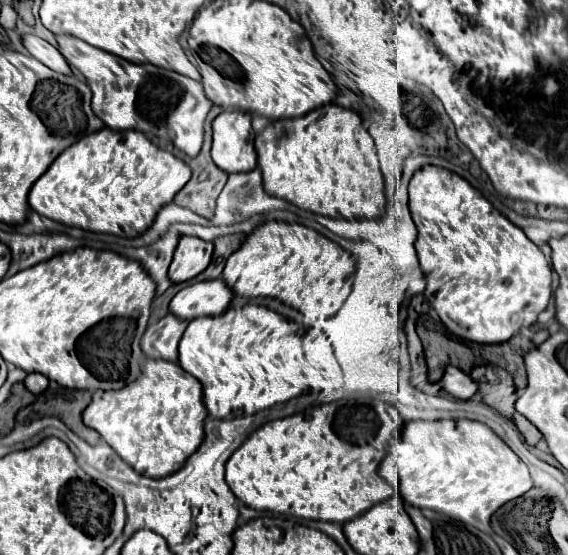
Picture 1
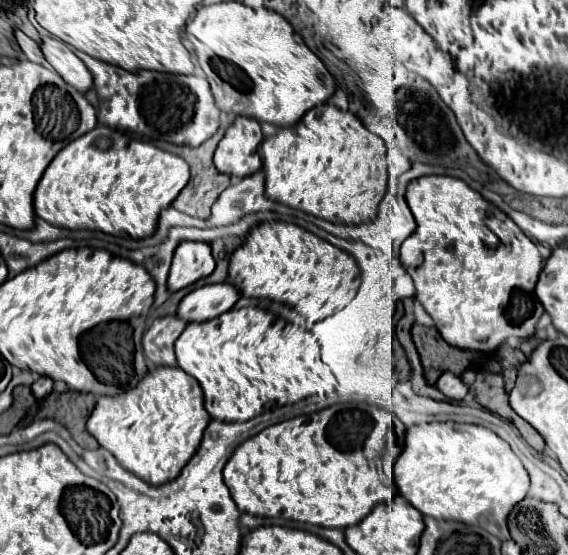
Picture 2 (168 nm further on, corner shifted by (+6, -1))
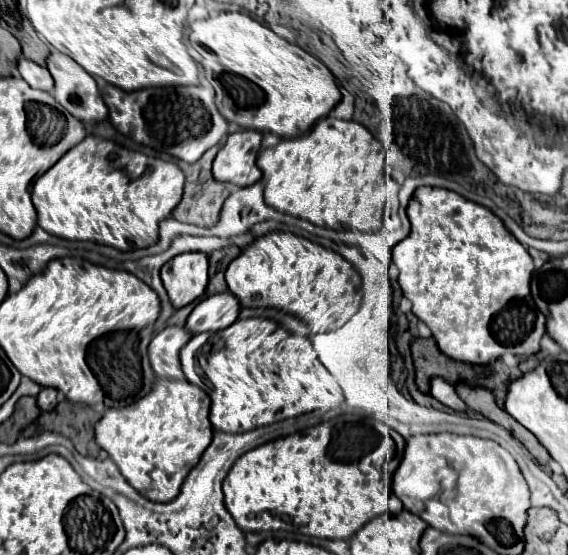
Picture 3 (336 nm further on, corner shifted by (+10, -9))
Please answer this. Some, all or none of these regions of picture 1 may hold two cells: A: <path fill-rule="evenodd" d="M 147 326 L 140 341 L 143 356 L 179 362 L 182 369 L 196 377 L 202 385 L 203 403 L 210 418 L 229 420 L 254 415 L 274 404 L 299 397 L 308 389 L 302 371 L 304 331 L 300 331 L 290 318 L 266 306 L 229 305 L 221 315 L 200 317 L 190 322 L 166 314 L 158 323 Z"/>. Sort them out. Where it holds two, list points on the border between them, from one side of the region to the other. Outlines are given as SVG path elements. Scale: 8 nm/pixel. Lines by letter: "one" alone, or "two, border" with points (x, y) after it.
A: two, border (189, 322), (178, 343), (179, 361)

